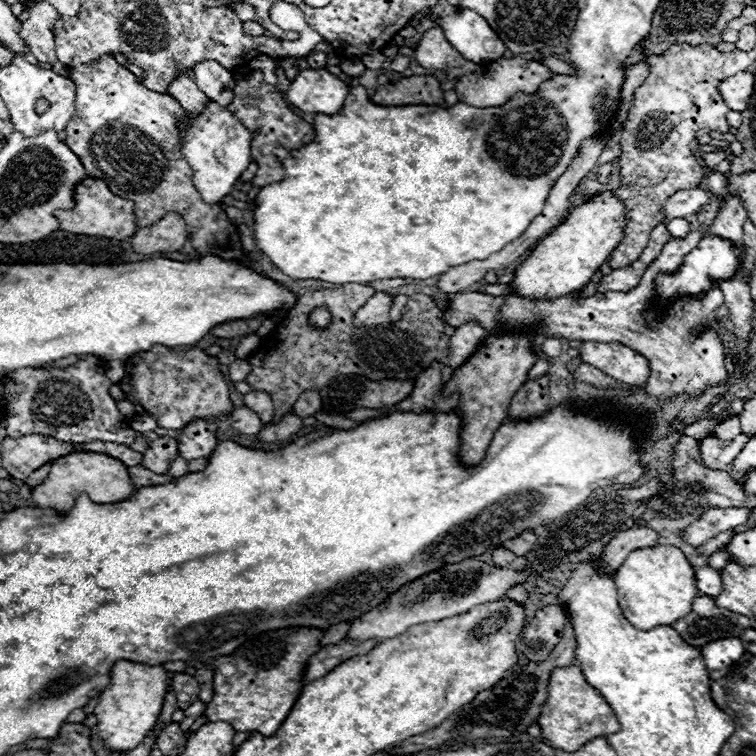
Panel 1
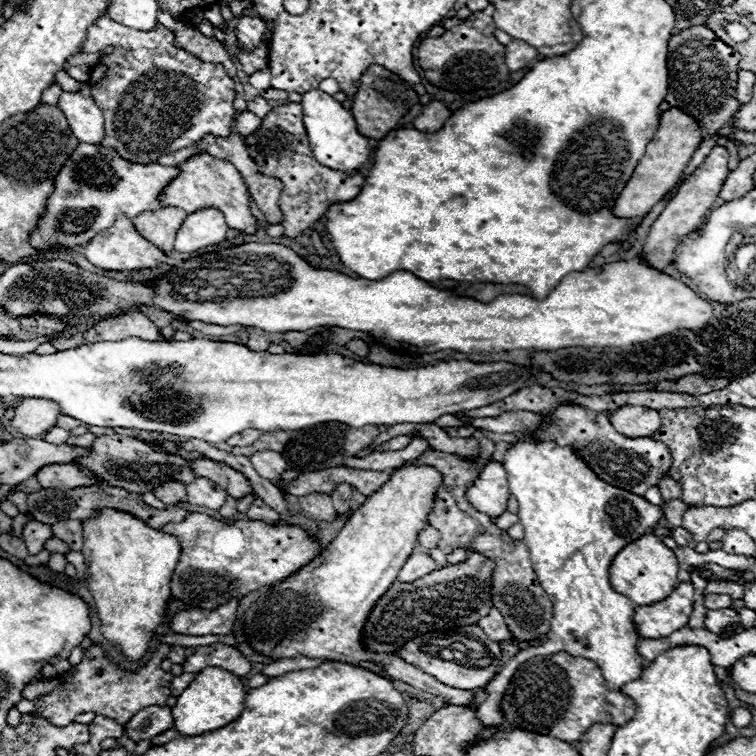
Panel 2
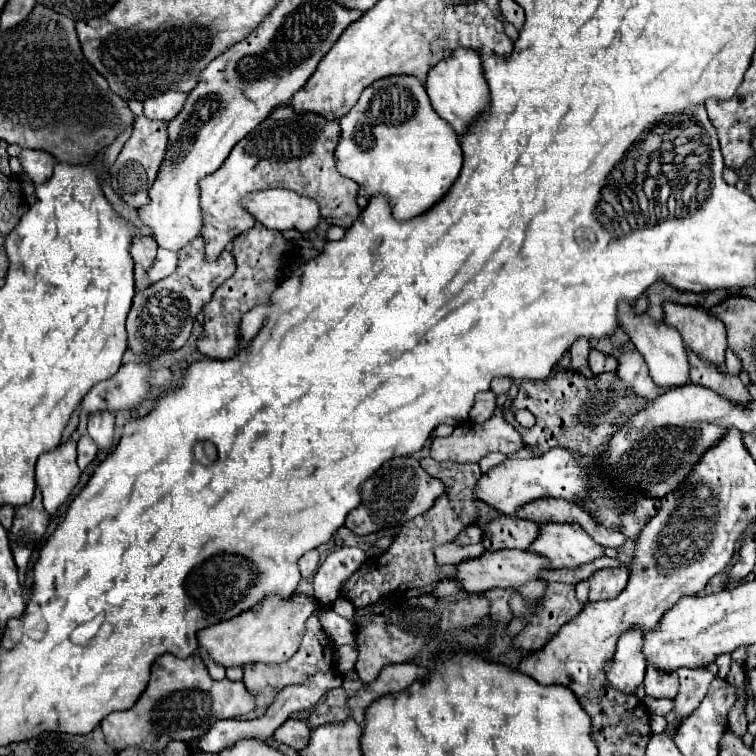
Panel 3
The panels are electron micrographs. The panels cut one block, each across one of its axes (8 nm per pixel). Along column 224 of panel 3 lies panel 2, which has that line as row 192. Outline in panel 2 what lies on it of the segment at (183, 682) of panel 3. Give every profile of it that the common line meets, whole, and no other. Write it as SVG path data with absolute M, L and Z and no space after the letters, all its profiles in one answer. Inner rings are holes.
M724 146L712 148L712 152L706 156L706 160L694 170L694 174L688 176L688 180L682 184L680 192L668 202L668 206L662 210L658 220L652 224L650 234L646 238L646 244L644 244L644 250L642 250L644 262L648 262L656 270L666 270L666 266L670 266L676 244L680 242L682 236L686 236L702 226L704 218L712 210L714 200L718 198L722 184L726 182L728 172L730 172L728 170L728 150Z

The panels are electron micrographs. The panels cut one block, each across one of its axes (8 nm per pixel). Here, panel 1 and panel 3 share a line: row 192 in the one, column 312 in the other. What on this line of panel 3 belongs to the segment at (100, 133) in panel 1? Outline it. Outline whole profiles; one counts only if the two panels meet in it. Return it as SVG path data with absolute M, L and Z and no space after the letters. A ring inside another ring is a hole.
M280 106L276 108L254 132L250 132L244 140L240 140L230 156L224 160L218 172L200 180L200 208L202 208L202 232L206 260L216 260L220 252L232 242L236 236L246 232L254 218L240 208L240 198L266 190L266 188L286 188L298 192L300 196L308 196L318 202L320 214L326 222L342 228L350 228L350 224L358 218L360 206L356 204L358 184L354 180L344 178L336 170L334 150L340 140L340 124L328 122L318 114L302 114L298 116L292 108Z

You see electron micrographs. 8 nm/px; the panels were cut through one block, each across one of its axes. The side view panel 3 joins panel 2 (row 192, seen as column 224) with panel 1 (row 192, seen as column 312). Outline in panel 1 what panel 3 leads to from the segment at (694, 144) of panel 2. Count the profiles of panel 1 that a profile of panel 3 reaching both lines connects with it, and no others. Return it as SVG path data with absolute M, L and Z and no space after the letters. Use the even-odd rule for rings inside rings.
M600 192L590 202L576 206L570 216L540 240L532 254L516 268L514 280L510 282L512 290L516 290L516 296L532 300L574 296L592 280L620 244L624 220L624 204L612 192Z

